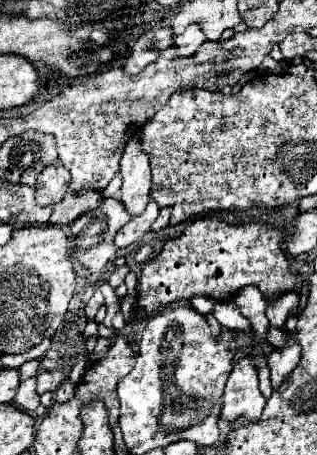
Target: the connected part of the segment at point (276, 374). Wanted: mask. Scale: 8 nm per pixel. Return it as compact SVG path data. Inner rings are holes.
M287 334L289 346L285 348L275 348L273 356L269 356L267 366L271 370L271 386L273 390L277 390L281 386L281 382L285 382L285 378L295 370L295 366L299 364L299 356L301 356L301 346L293 340L291 334Z

